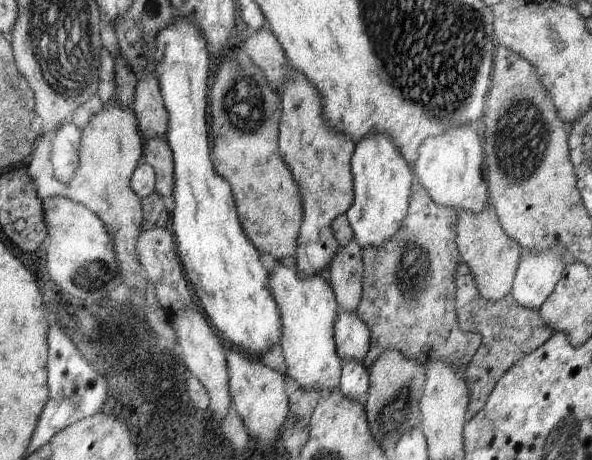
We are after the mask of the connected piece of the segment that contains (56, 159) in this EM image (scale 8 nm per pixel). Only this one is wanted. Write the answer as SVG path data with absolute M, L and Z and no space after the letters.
M70 120L64 122L55 133L52 134L52 158L54 176L67 185L74 172L78 170L78 150L80 150L80 139L82 134L76 125Z

